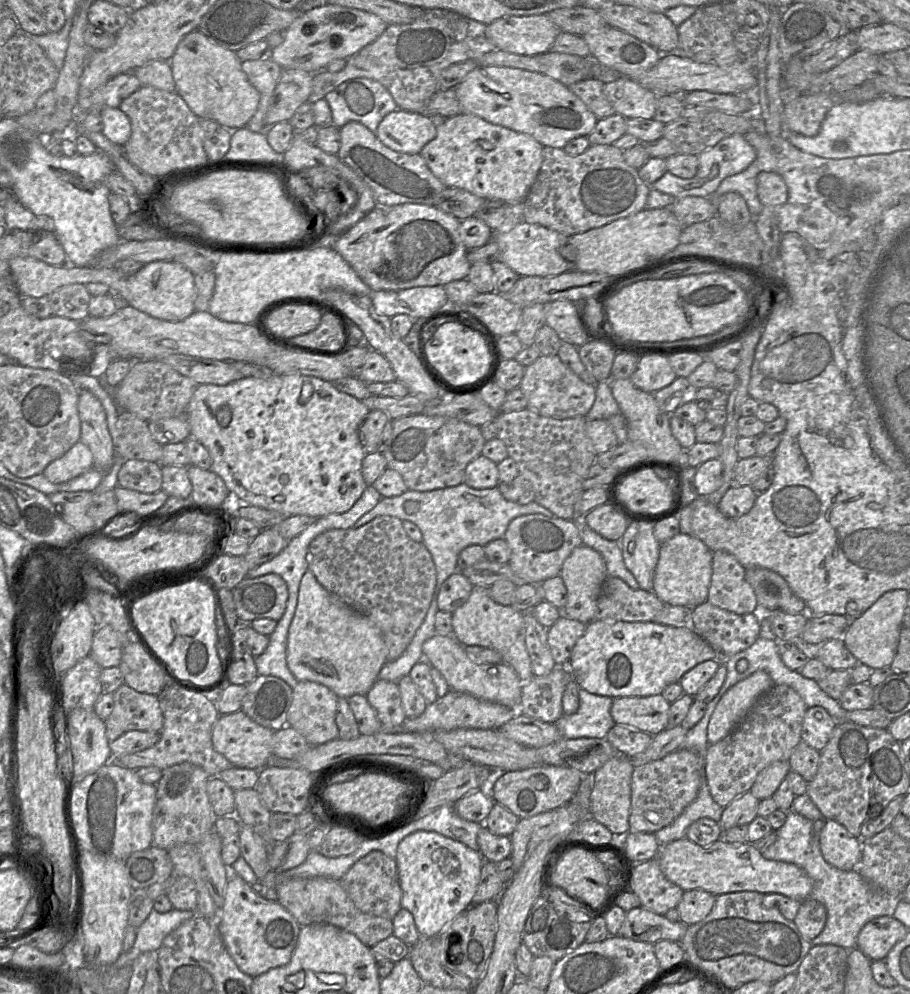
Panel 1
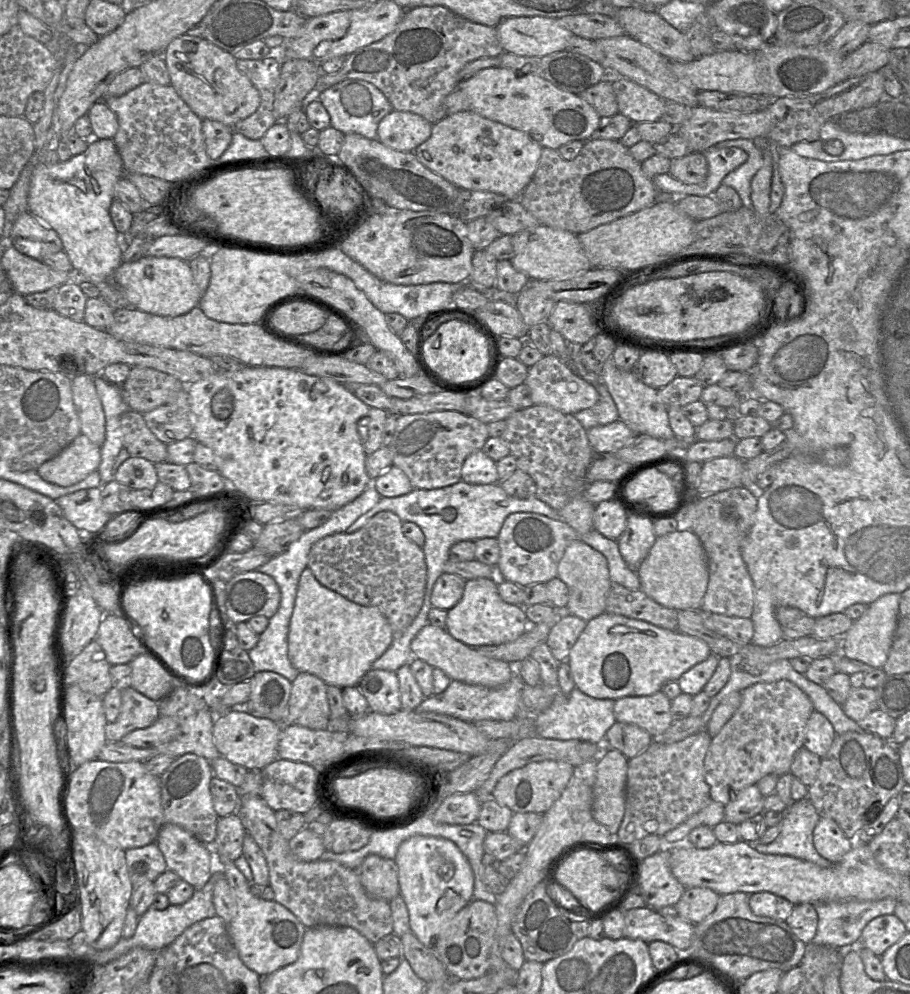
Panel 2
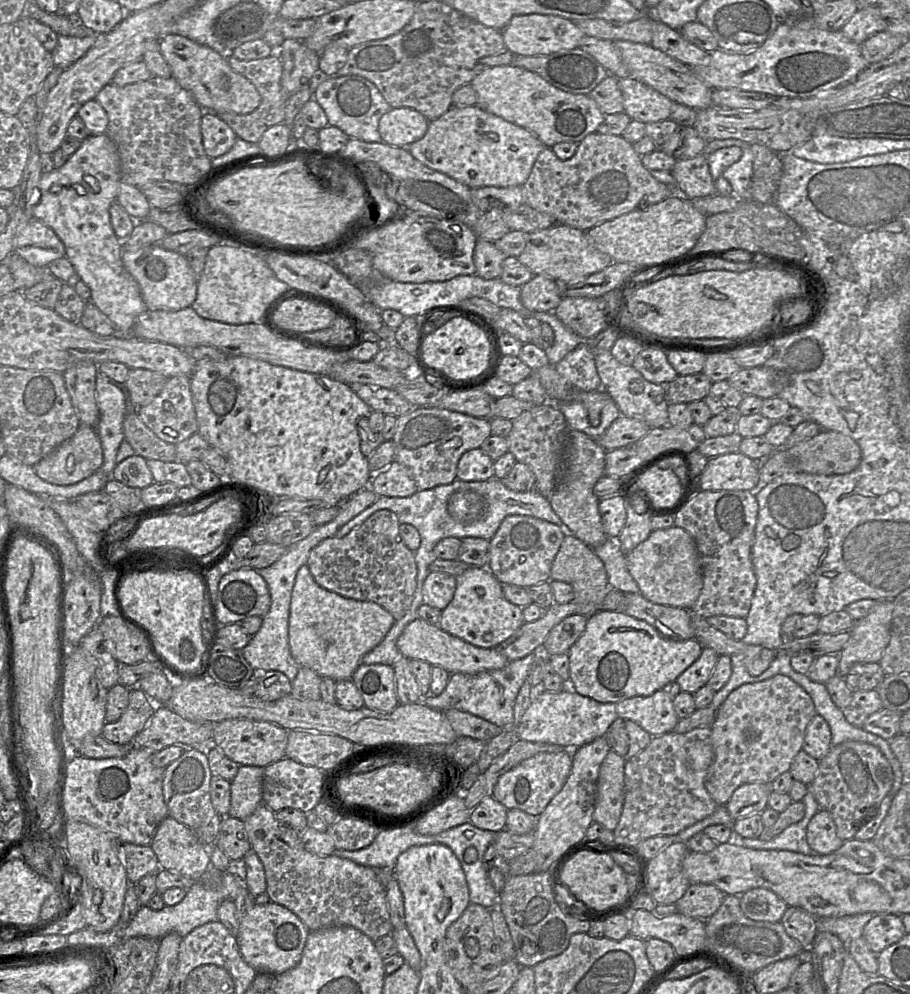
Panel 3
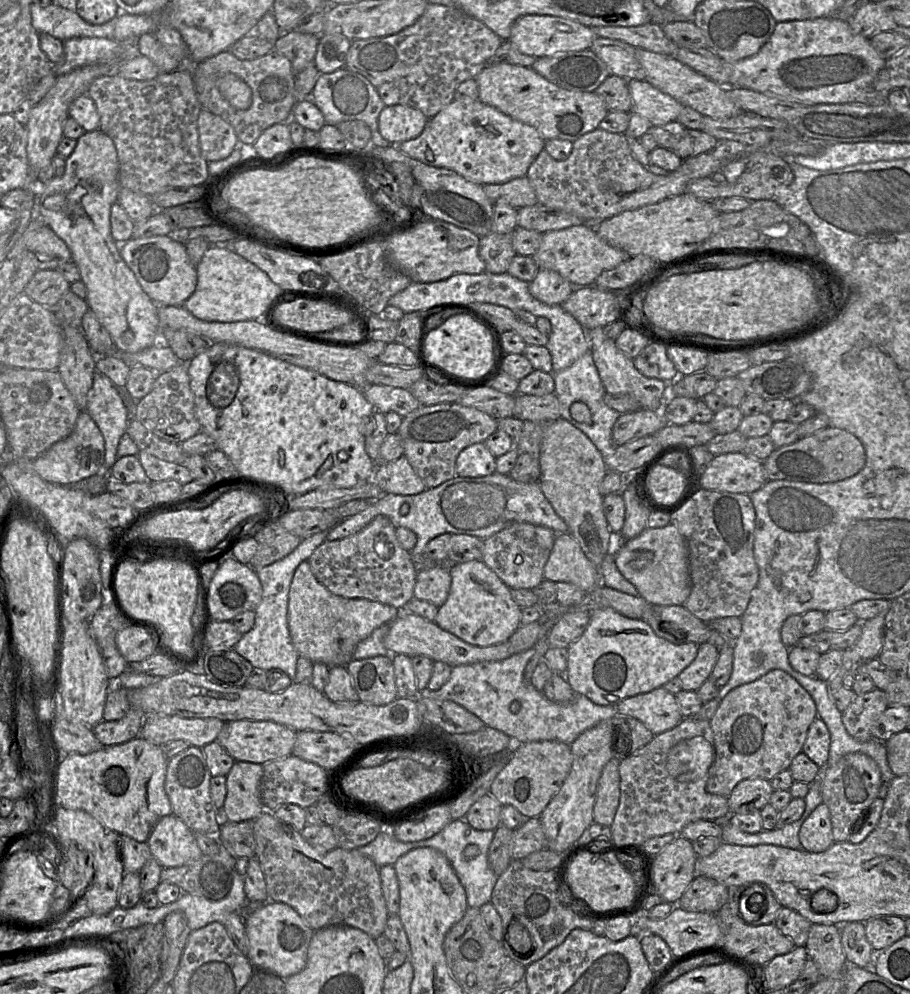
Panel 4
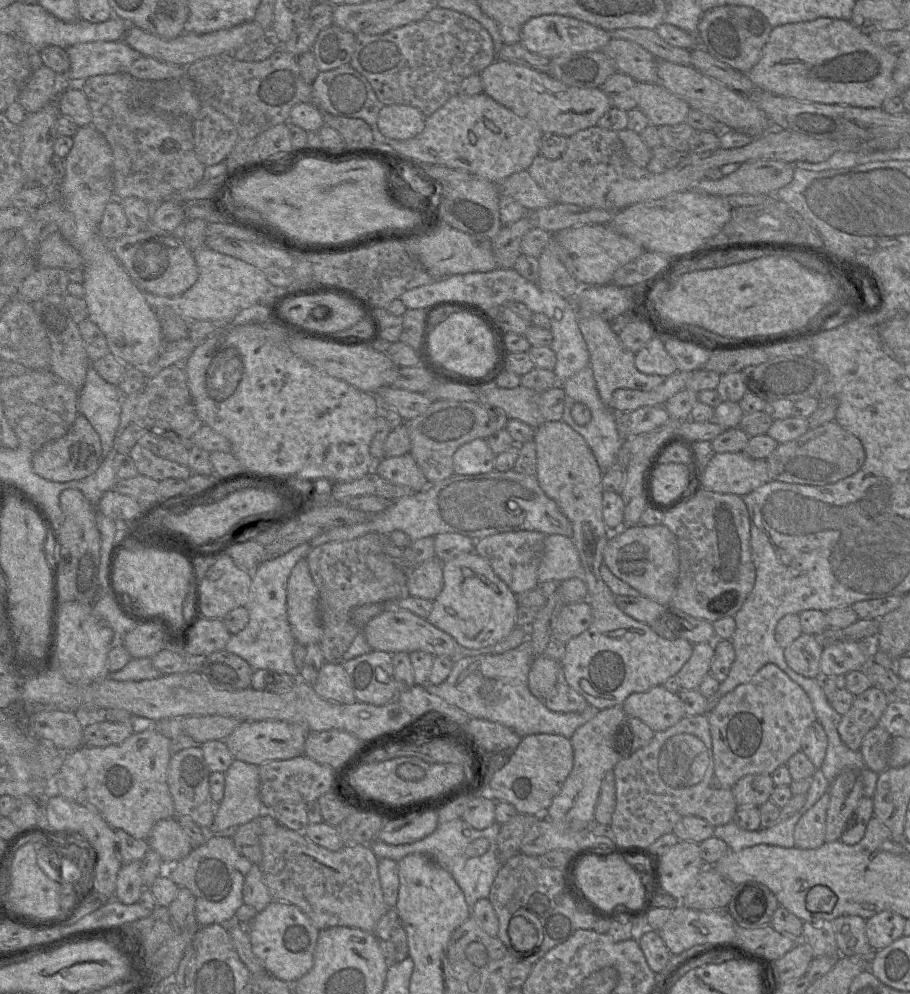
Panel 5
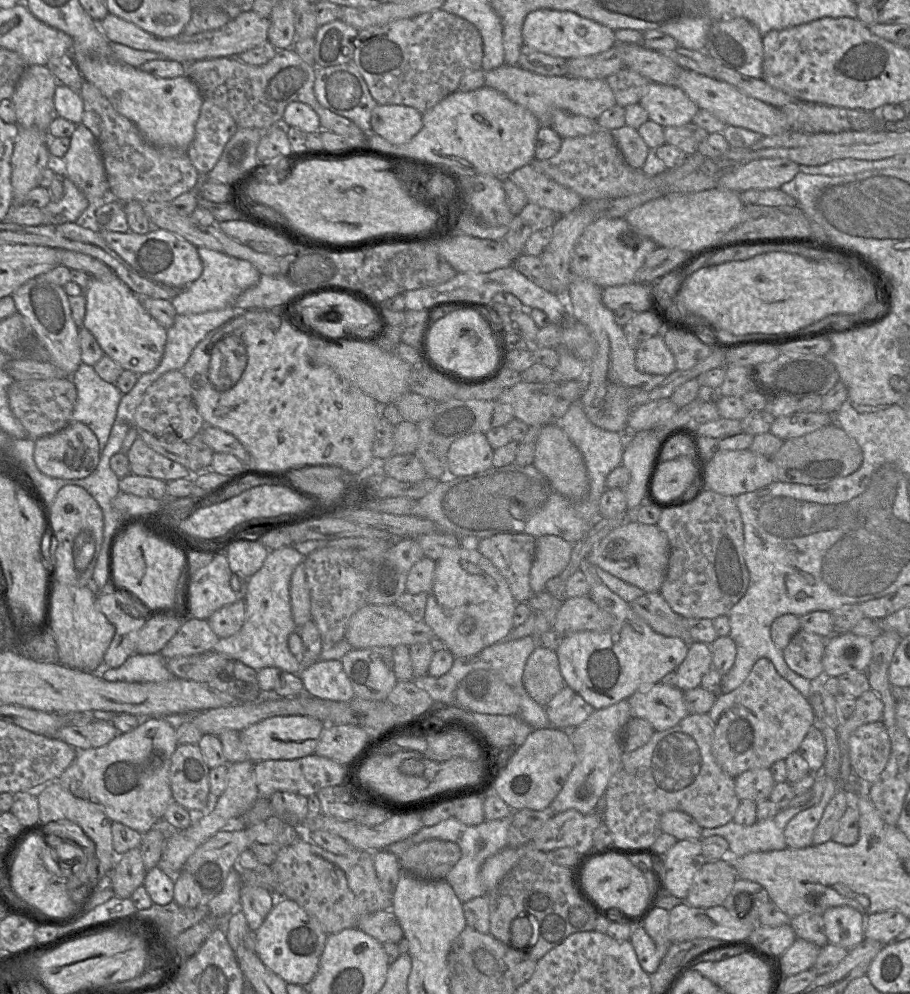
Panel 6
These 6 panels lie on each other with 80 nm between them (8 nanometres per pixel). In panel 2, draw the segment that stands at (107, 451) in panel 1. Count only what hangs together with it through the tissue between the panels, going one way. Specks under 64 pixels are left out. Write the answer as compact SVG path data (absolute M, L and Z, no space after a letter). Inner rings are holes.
M88 374L71 377L71 389L81 433L101 447L106 436L106 421L103 406L95 388L94 377Z

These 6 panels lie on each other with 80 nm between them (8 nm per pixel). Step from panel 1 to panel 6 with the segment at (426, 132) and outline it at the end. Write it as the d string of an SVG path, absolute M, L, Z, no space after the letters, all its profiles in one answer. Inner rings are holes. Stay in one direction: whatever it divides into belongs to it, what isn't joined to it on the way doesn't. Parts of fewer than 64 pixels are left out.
M378 104L371 113L373 131L392 144L404 144L422 128L422 113L398 104Z

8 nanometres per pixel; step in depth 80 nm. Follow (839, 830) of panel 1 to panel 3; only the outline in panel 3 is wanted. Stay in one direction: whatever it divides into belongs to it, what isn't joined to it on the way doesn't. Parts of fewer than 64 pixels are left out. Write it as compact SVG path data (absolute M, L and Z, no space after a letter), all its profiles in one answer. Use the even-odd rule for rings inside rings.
M820 809L808 823L806 837L811 849L820 855L833 853L844 843L836 833L831 814L824 809Z

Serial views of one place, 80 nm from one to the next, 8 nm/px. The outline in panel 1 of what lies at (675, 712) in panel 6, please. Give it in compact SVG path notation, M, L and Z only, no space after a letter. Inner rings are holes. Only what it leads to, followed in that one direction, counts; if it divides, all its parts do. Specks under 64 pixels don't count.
M662 694L617 697L613 699L611 715L617 724L655 736L669 727L670 704Z

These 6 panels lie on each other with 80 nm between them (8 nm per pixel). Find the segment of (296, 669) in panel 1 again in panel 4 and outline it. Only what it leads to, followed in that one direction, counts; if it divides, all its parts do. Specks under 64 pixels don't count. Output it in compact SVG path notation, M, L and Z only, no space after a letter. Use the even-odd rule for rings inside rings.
M308 561L299 564L294 572L288 595L288 629L292 643L299 656L313 663L320 662L329 667L346 666L352 659L357 645L384 624L390 624L401 610L380 602L367 599L351 599L331 593L314 576Z

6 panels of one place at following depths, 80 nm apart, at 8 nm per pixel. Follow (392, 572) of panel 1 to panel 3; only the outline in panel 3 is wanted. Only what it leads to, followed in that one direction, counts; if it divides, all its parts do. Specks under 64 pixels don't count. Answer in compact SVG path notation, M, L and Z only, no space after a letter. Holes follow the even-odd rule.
M390 510L373 513L344 537L320 542L309 555L307 565L321 587L343 597L375 602L400 620L409 610L417 586L415 554L403 542L399 520Z

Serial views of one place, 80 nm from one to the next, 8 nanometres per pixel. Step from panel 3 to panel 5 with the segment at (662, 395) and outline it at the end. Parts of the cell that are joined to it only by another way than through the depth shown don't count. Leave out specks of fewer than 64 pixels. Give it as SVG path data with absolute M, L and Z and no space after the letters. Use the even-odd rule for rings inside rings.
M579 316L578 326L590 354L590 367L596 388L603 404L610 407L612 395L617 389L649 391L664 382L666 377L647 375L635 366L635 354L626 349L609 325L609 321L599 316Z

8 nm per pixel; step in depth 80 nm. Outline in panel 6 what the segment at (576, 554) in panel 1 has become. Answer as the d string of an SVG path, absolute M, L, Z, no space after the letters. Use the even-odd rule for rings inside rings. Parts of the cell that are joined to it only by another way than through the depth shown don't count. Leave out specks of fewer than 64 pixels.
M555 535L536 537L535 556L530 570L532 594L545 590L546 582L560 574L569 564L573 545Z

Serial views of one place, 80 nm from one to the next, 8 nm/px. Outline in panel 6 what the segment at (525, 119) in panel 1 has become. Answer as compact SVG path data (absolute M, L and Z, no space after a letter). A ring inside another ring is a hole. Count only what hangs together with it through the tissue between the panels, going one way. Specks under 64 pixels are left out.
M505 63L485 73L485 86L497 90L511 101L527 108L539 120L540 126L551 126L553 110L561 109L571 114L597 119L602 112L616 104L614 93L606 79L548 77L518 65L510 66Z

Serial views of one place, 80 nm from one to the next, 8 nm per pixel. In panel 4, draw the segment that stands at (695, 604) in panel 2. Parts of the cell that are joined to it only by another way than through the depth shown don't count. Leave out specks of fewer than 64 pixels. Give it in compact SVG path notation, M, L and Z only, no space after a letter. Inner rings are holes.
M669 524L662 528L646 528L633 539L617 540L614 558L621 574L648 603L683 605L688 599L692 589L688 547L675 526Z

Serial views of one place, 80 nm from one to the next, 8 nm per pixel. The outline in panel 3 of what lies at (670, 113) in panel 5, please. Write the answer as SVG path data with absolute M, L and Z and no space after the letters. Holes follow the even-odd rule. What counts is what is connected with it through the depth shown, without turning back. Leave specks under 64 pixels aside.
M626 77L618 79L622 92L624 112L643 123L669 119L674 102L641 81Z

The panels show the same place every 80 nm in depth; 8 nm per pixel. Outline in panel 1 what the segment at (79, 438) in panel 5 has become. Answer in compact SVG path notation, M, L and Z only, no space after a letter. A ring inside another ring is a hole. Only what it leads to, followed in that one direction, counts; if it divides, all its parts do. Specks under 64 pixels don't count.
M82 441L74 444L62 457L52 461L43 475L52 483L65 483L94 467L93 454Z

